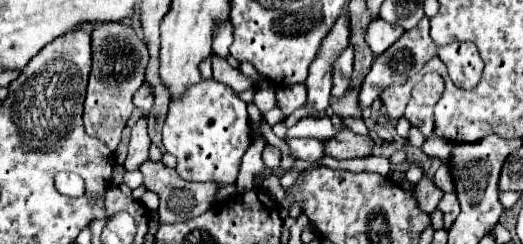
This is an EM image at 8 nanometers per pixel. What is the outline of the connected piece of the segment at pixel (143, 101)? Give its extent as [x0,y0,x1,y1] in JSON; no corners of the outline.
[134,83,154,113]

